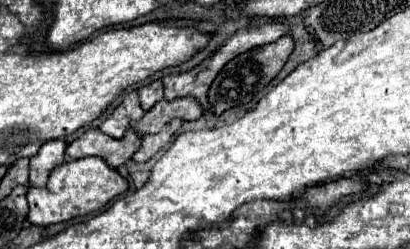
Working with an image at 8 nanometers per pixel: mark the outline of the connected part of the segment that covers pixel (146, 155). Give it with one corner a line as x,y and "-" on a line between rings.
170,121
168,125
164,125
164,127
160,129
160,133
156,133
156,135
144,135
144,137
142,137
142,145
138,147
138,151
134,153
132,159
134,159
136,163
148,161
154,153
158,153
164,145
170,143
170,139
172,139
172,135
178,131
180,123
182,123
182,121

